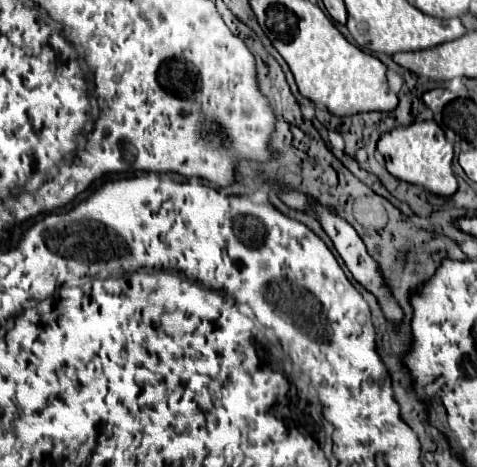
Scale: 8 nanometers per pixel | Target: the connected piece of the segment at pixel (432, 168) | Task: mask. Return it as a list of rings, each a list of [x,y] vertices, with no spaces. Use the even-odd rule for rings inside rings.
[[[435,120],[413,122],[403,128],[395,128],[383,134],[377,142],[379,154],[385,158],[385,168],[399,180],[423,186],[439,196],[451,196],[457,190],[457,180],[451,170],[453,146],[445,140],[445,132],[437,126]]]

